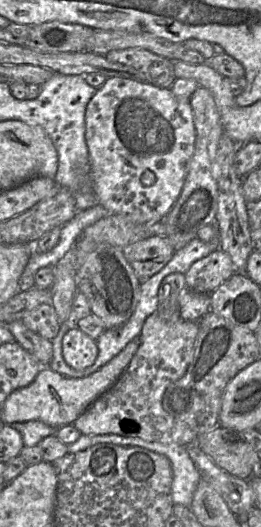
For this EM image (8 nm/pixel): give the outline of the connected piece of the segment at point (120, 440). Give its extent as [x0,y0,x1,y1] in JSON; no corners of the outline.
[67,434,202,506]

